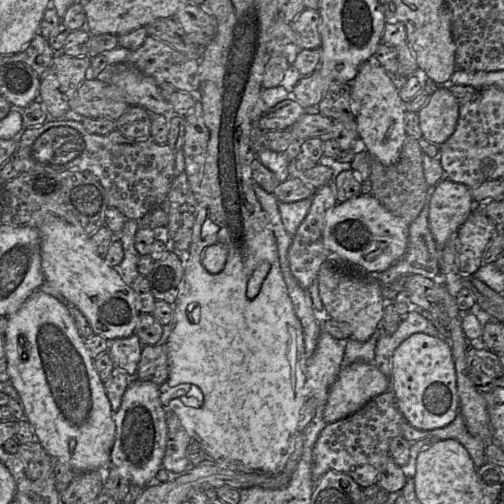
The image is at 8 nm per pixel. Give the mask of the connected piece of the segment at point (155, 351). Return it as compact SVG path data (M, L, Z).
M165 342L156 345L144 345L136 374L133 378L150 381L158 386L169 376L168 349Z

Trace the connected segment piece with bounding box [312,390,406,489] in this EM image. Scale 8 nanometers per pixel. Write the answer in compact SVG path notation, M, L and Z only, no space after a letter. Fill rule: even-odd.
M388 390L372 398L348 417L327 424L313 447L313 481L316 483L326 472L335 470L350 475L362 489L377 483L390 458L390 442L401 436L404 421L393 391Z

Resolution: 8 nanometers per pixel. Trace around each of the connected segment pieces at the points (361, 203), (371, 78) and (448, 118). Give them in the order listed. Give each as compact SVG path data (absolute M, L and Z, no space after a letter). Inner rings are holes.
M373 195L338 203L325 220L323 242L337 259L366 272L383 272L405 253L409 225L389 212Z
M374 59L365 61L351 82L351 98L355 109L355 121L365 150L385 166L395 164L400 157L406 138L406 103L399 96L399 85Z
M438 86L417 112L422 137L440 146L454 132L460 103L446 86Z

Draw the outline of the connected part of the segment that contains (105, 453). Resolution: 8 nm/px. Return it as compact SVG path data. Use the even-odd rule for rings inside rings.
M40 290L34 291L23 305L11 316L8 316L8 324L5 332L5 354L7 359L7 371L12 385L17 390L24 407L25 419L30 423L36 435L36 441L45 449L54 461L62 462L70 466L75 472L103 471L111 467L110 454L115 442L116 424L114 413L111 409L109 398L96 368L94 359L85 345L85 340L80 336L75 321L68 309L56 298Z

